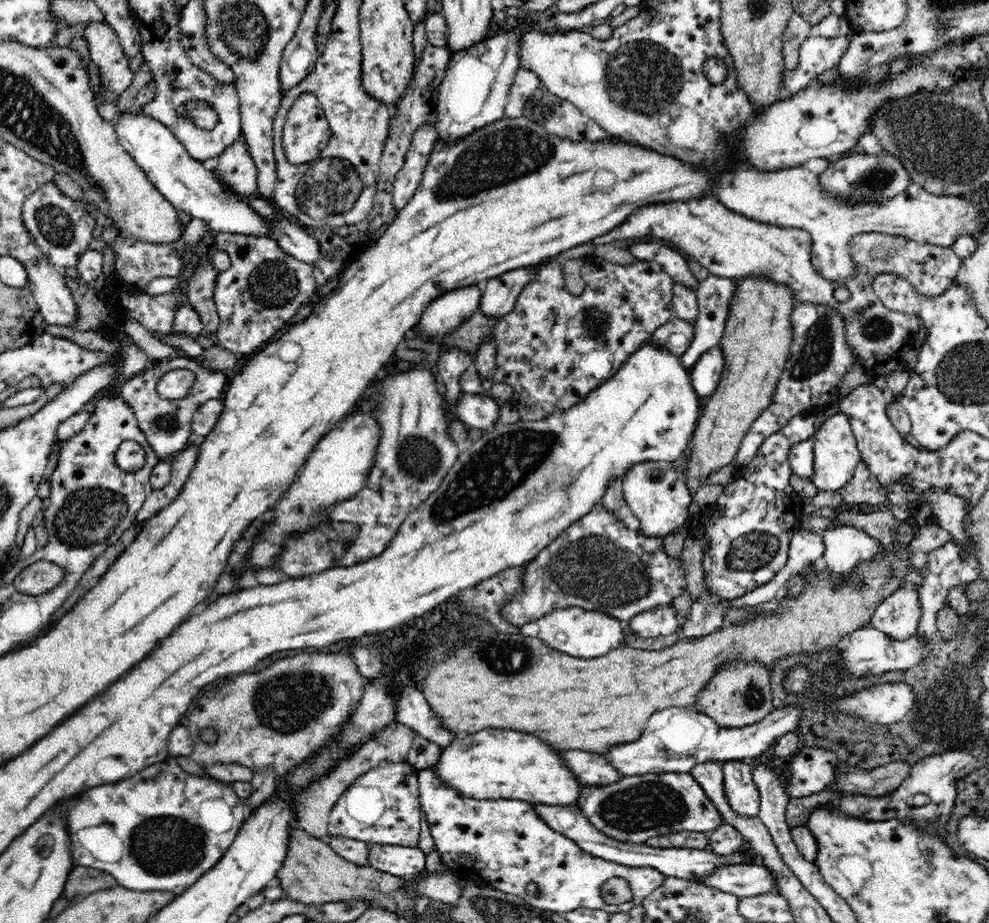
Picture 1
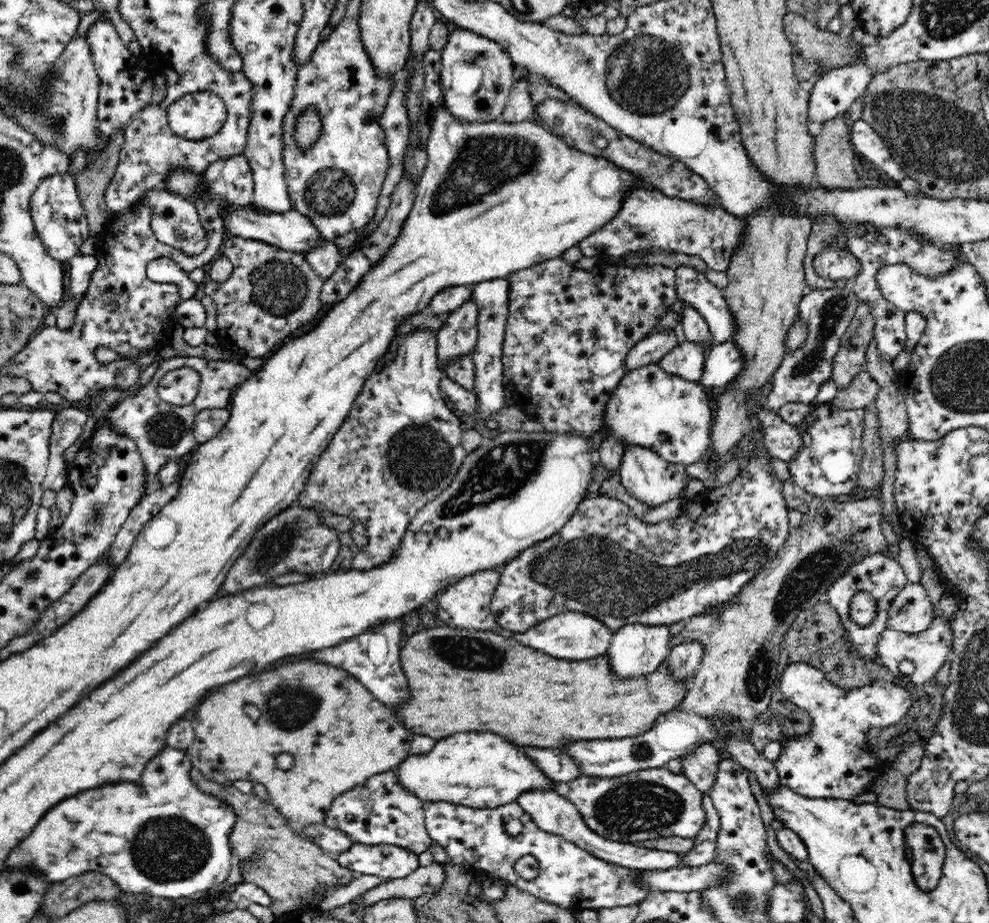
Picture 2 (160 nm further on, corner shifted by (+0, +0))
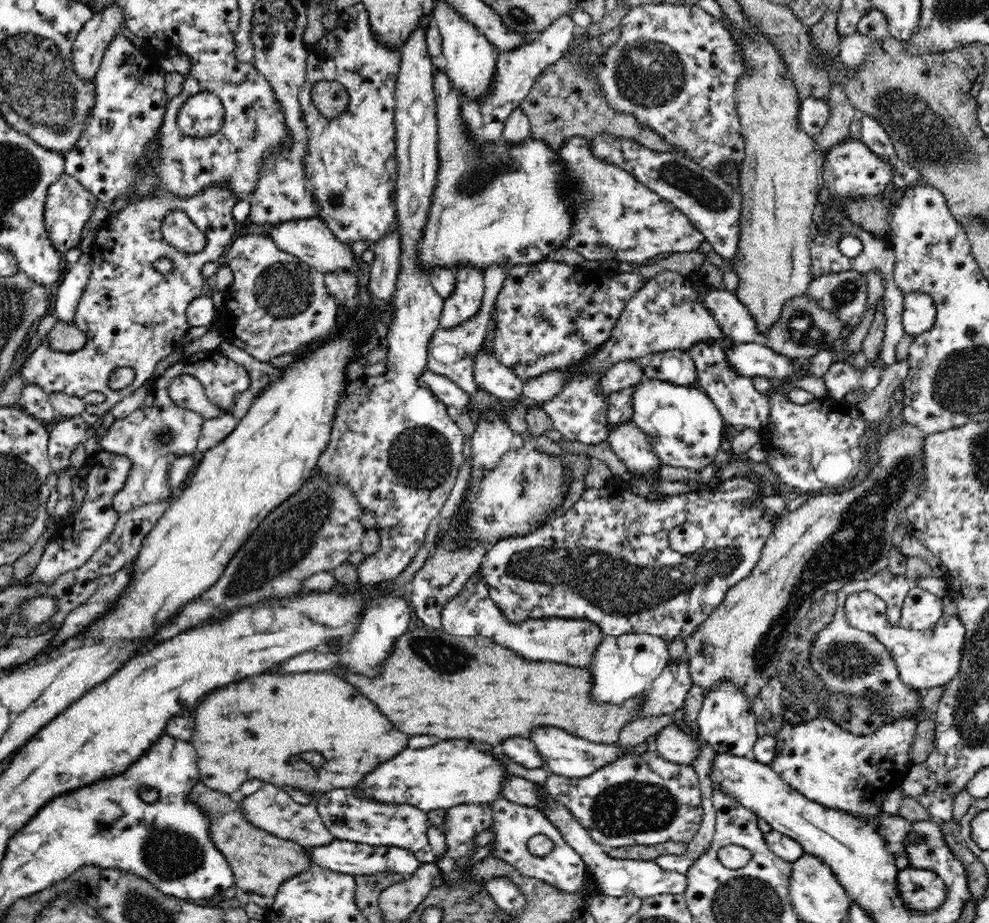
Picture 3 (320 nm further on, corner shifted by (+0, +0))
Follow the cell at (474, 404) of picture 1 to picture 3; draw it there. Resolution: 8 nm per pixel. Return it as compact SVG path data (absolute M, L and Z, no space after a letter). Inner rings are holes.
M426 369L418 379L420 386L430 389L436 398L451 410L466 410L472 404L472 397L444 375Z

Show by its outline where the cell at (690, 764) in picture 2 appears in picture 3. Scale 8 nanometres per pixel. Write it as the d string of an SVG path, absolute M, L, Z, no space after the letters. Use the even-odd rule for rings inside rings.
M670 723L656 734L657 751L664 760L693 767L700 739Z

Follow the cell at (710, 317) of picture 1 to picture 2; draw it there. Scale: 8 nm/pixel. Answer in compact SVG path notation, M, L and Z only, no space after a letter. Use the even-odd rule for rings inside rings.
M687 341L664 353L657 365L668 374L675 374L688 382L700 383L706 352L708 350L695 342Z

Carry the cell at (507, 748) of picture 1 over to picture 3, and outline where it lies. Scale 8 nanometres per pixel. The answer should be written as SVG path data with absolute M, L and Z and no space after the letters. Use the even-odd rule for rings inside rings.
M444 740L440 746L430 746L424 750L402 750L389 761L379 764L355 786L357 794L362 798L371 798L376 802L387 804L409 804L429 813L432 810L449 809L461 804L490 805L502 798L503 780L510 776L499 760L490 754L484 754L480 746L468 740Z

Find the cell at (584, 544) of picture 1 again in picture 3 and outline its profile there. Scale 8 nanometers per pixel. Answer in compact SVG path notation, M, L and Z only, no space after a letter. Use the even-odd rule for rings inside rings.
M736 476L726 480L712 478L710 482L705 484L705 487L698 488L695 491L689 491L679 495L664 495L655 501L652 501L650 495L638 495L630 490L622 492L613 491L612 487L603 487L601 489L586 487L582 492L580 499L568 509L563 516L557 516L544 523L544 526L536 528L530 534L524 536L516 536L516 538L506 538L496 541L487 548L488 564L479 568L479 575L482 582L488 587L489 595L492 597L494 604L502 611L504 617L508 618L510 623L517 625L525 622L530 618L545 619L545 618L576 618L590 620L597 624L606 636L620 636L621 634L655 634L664 639L665 644L670 644L674 638L688 638L708 618L717 606L726 598L728 590L741 580L744 580L759 561L761 550L764 548L766 541L772 535L776 528L773 524L776 513L772 513L767 509L750 509L751 501L756 500L756 497L763 497L761 484L757 485L751 482L746 476ZM692 522L698 525L704 533L704 542L702 548L696 552L688 554L680 554L672 550L669 543L670 532L684 524ZM588 556L598 556L602 573L597 578L590 574L590 570L584 568L584 560Z

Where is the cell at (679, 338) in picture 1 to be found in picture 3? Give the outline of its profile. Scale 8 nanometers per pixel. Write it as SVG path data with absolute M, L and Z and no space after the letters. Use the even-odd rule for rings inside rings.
M626 360L618 362L605 373L601 373L600 392L608 397L613 392L622 391L624 388L636 385L642 376L644 360Z

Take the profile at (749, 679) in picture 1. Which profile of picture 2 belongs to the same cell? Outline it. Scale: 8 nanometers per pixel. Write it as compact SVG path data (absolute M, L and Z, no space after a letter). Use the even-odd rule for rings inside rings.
M813 497L809 510L803 514L802 524L790 528L783 547L743 586L738 595L731 598L731 603L726 602L721 611L690 618L679 634L671 635L670 647L688 642L699 642L703 646L701 666L690 679L690 688L676 709L691 711L706 718L732 715L752 724L758 714L769 708L771 696L778 687L780 673L776 668L788 628L798 614L818 603L820 596L826 594L828 588L846 574L854 562L887 548L882 522L882 503L878 497L864 497L852 502Z

